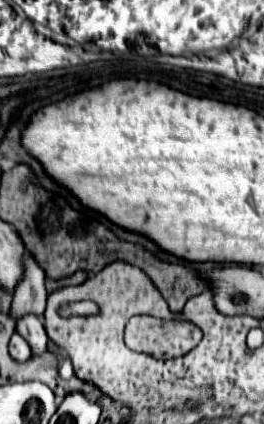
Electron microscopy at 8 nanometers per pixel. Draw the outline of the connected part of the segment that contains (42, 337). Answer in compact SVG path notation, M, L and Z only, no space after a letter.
M26 313L16 321L16 331L26 337L26 341L30 341L32 345L32 353L42 353L42 349L46 349L48 343L48 335L44 331L42 321L34 315L34 313Z

